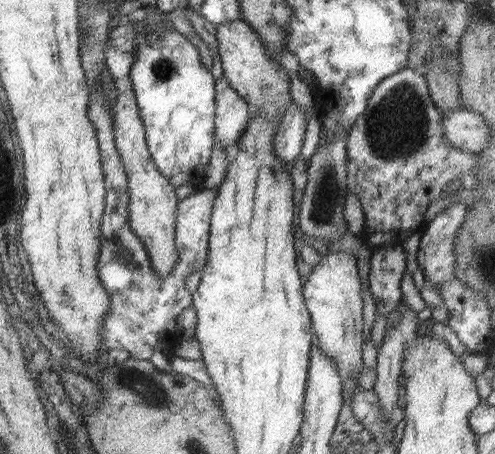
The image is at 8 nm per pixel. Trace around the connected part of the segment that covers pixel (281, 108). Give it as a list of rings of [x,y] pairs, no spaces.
[[[234,19],[216,25],[216,40],[217,57],[221,62],[223,75],[248,103],[250,112],[270,120],[278,119],[280,122],[287,106],[292,102],[289,77],[278,62],[267,57],[257,32],[243,19]]]

